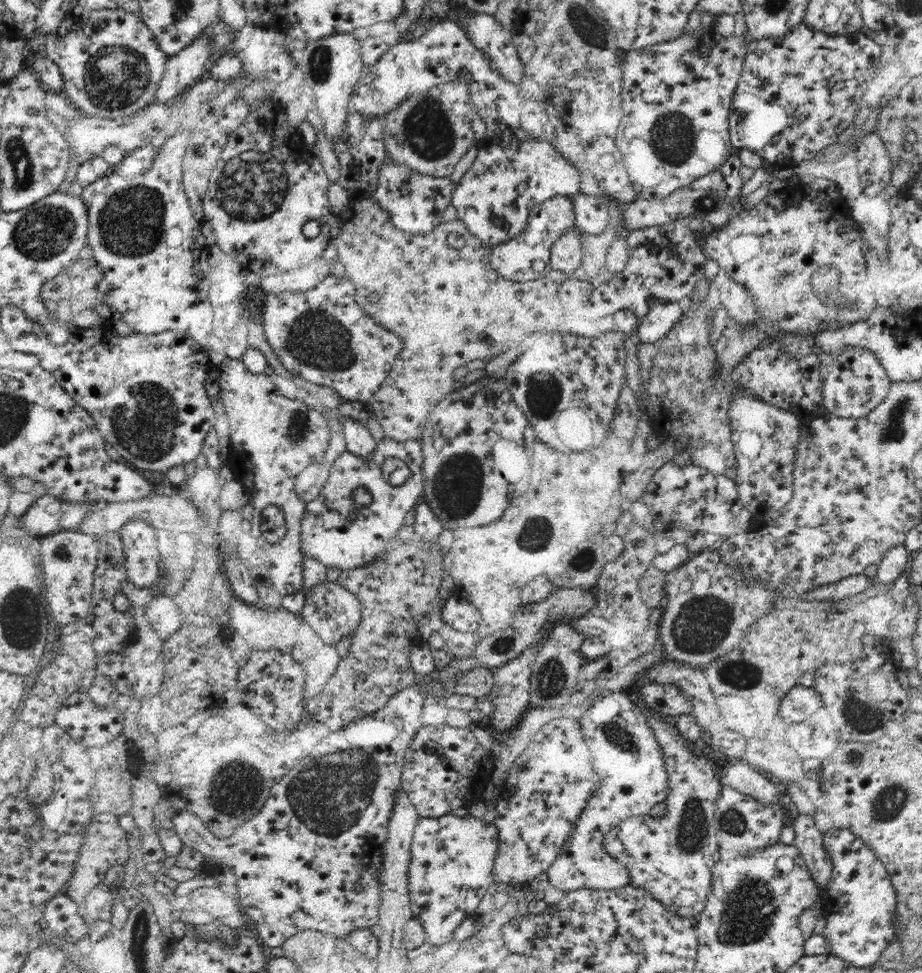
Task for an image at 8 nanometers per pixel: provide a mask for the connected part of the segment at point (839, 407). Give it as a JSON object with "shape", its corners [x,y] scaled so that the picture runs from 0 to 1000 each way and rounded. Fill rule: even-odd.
{"shape":[[[918,356],[911,364],[900,369],[893,387],[890,422],[923,432],[937,430],[946,420],[952,418],[962,407],[967,394],[950,365],[934,356]]]}

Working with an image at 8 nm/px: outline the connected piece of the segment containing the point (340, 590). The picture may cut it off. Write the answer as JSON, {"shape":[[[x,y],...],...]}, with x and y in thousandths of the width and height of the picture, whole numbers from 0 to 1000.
{"shape":[[[354,597],[338,604],[330,604],[330,614],[330,625],[323,632],[334,639],[334,643],[338,643],[341,650],[347,652],[349,660],[366,663],[367,658],[372,658],[374,662],[385,651],[392,637],[392,622],[388,615],[374,603]]]}

